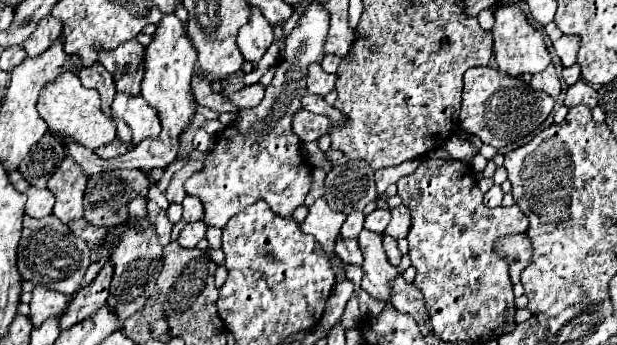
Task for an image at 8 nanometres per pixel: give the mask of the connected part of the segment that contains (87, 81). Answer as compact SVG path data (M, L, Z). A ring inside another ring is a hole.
M93 64L91 68L59 68L59 72L79 72L83 74L83 84L87 88L97 88L99 94L101 94L101 108L105 114L109 114L109 108L115 98L115 84L113 84L113 76L105 70L103 64Z

